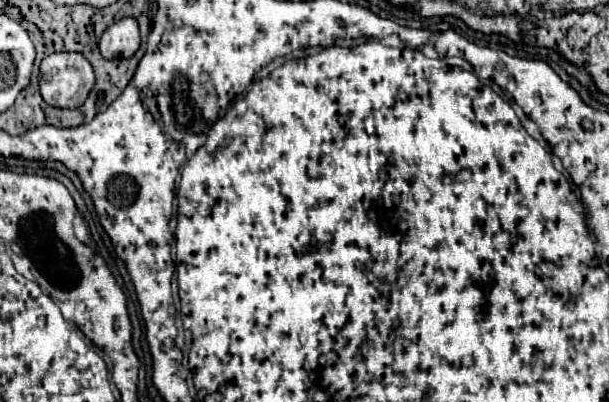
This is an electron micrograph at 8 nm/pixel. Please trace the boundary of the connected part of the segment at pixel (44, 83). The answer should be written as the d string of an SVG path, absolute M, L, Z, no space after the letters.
M56 52L42 60L38 86L46 104L54 108L80 108L94 88L90 62L78 52Z

